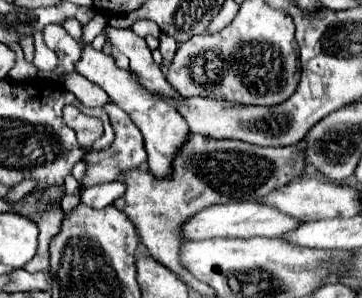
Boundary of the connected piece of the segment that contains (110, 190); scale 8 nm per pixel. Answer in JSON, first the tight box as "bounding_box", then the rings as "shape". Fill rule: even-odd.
{"bounding_box":[81,180,125,208],"shape":[[[113,180],[113,182],[91,186],[91,188],[83,190],[81,198],[83,198],[83,204],[87,204],[91,208],[105,208],[105,206],[113,204],[117,198],[121,198],[123,190],[125,190],[123,182]]]}

